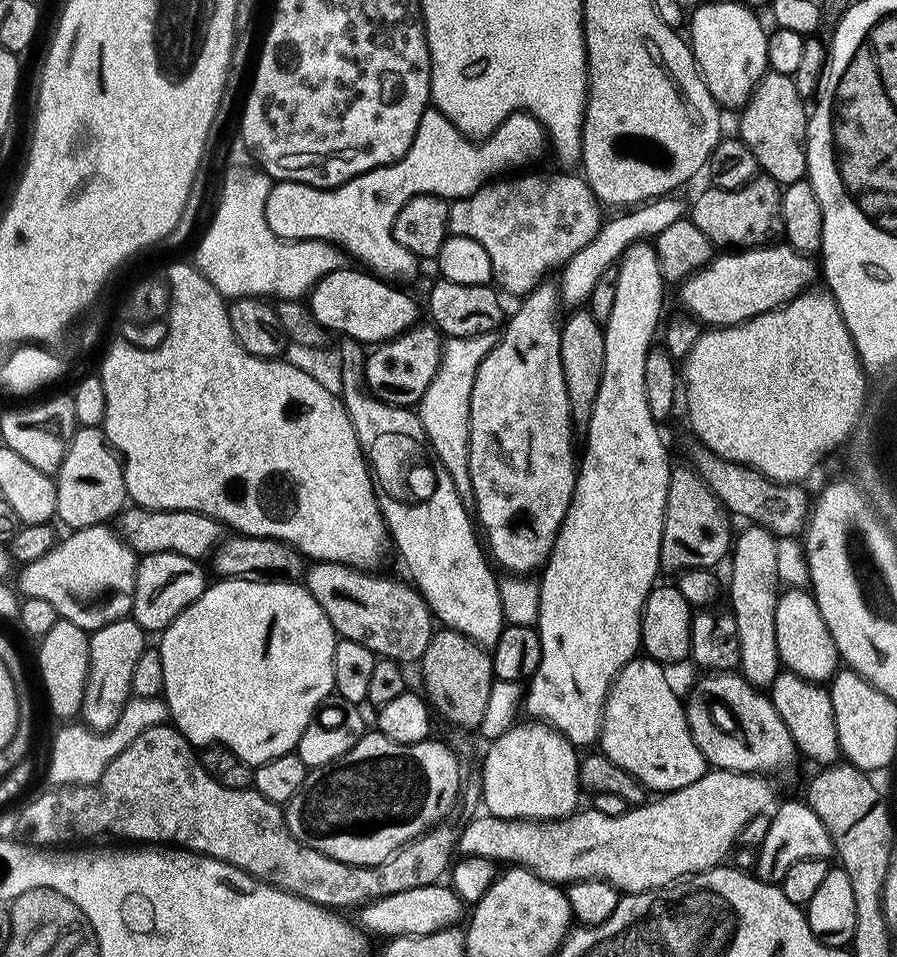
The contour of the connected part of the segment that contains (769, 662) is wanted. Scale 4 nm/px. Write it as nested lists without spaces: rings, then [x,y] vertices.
[[[748,526],[744,533],[737,535],[734,547],[730,552],[732,560],[732,577],[728,580],[728,600],[732,603],[730,615],[738,626],[738,642],[740,643],[740,666],[739,675],[761,690],[771,689],[774,678],[780,671],[780,655],[778,654],[778,634],[774,630],[774,614],[776,613],[776,602],[778,591],[776,587],[780,584],[780,560],[776,557],[777,537],[768,529],[759,526]]]

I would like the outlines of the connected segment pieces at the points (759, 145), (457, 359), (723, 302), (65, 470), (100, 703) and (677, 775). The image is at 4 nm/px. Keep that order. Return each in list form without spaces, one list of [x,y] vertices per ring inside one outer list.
[[[769,71],[756,83],[752,97],[739,113],[739,139],[743,140],[750,154],[754,154],[757,169],[781,186],[807,177],[809,115],[805,97],[798,94],[791,76],[774,71]]]
[[[497,333],[478,334],[470,338],[448,338],[443,341],[440,365],[434,374],[434,382],[420,399],[418,415],[428,435],[428,444],[434,454],[446,466],[446,474],[454,482],[454,490],[465,502],[472,500],[472,483],[468,465],[468,419],[470,418],[470,390],[474,390],[474,374],[478,366],[498,339]]]
[[[761,246],[737,251],[735,254],[720,254],[708,261],[708,265],[695,272],[683,281],[684,304],[689,313],[695,319],[708,326],[731,326],[743,324],[746,320],[752,320],[763,312],[771,312],[772,309],[787,304],[789,300],[800,295],[801,292],[813,287],[812,279],[817,279],[818,268],[811,264],[809,257],[802,252],[795,252],[787,246]]]
[[[77,427],[76,433],[68,444],[66,458],[59,472],[55,473],[54,479],[56,481],[56,516],[62,523],[69,524],[67,527],[72,530],[111,521],[111,516],[113,515],[113,519],[125,507],[128,500],[123,463],[110,447],[100,428]]]
[[[131,618],[110,622],[89,635],[90,662],[84,691],[82,720],[96,732],[107,732],[114,726],[129,697],[132,696],[132,675],[138,658],[142,658],[144,653],[146,647],[144,639],[146,639],[144,628],[138,626],[138,622]]]
[[[637,658],[629,662],[617,674],[608,696],[604,700],[604,720],[600,723],[598,748],[603,755],[610,758],[622,770],[639,780],[645,789],[656,791],[656,794],[667,794],[674,790],[682,790],[682,786],[690,786],[690,782],[698,782],[710,765],[705,760],[702,750],[694,746],[694,738],[690,734],[688,714],[682,700],[675,696],[666,682],[665,665],[651,658]]]

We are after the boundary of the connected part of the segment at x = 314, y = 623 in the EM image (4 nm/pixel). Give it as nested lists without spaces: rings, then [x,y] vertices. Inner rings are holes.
[[[220,578],[215,581],[217,584],[209,583],[203,594],[195,600],[186,610],[182,610],[182,614],[178,614],[178,618],[174,618],[174,622],[169,628],[164,629],[159,637],[158,647],[162,654],[162,674],[164,675],[164,690],[162,699],[168,704],[171,723],[180,731],[185,738],[194,746],[207,746],[210,744],[221,744],[230,750],[234,750],[234,754],[238,754],[238,758],[242,758],[242,762],[251,764],[265,764],[270,762],[270,758],[278,758],[287,752],[295,752],[296,743],[302,738],[302,734],[306,730],[306,726],[317,715],[318,709],[325,703],[324,700],[329,695],[333,695],[336,683],[334,682],[334,646],[338,639],[336,631],[330,626],[330,618],[326,618],[326,614],[322,610],[322,606],[318,606],[318,602],[314,602],[314,598],[308,593],[307,588],[300,582],[289,582],[284,578]]]

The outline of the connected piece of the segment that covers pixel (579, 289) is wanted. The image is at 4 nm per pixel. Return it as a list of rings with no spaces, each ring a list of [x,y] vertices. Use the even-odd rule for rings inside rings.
[[[669,194],[661,196],[655,200],[649,200],[631,210],[624,210],[621,216],[616,216],[613,220],[605,219],[600,226],[600,233],[592,239],[574,258],[570,258],[559,273],[558,296],[564,300],[568,306],[583,305],[592,296],[594,286],[598,286],[598,278],[602,278],[602,270],[613,267],[623,256],[624,252],[637,242],[645,238],[655,238],[670,226],[670,222],[681,219],[686,212],[686,204],[680,200],[675,200],[675,195]]]

